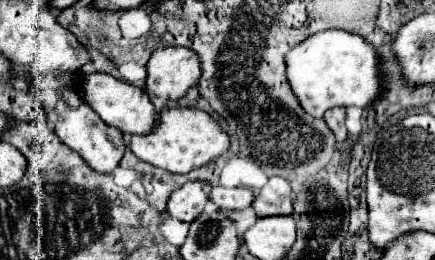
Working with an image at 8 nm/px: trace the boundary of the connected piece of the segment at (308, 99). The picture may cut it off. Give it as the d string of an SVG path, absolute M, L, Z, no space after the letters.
M325 30L319 34L309 36L305 42L289 50L287 54L287 78L295 92L295 96L301 100L303 108L313 114L315 118L321 118L329 108L333 106L359 106L359 108L373 108L377 100L381 100L385 92L385 72L381 70L381 58L377 50L365 42L365 38L357 34L349 34L345 30Z

